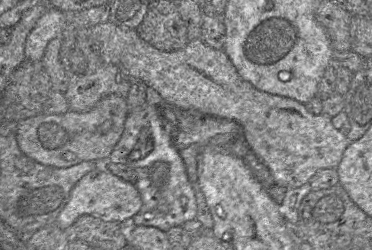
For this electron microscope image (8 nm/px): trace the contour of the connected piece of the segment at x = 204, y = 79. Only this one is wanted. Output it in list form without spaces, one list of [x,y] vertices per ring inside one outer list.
[[[111,21],[89,28],[69,28],[68,22],[65,36],[86,36],[104,62],[118,66],[132,79],[145,82],[151,90],[151,99],[160,99],[160,104],[172,106],[181,115],[236,121],[242,127],[251,151],[265,164],[276,184],[285,189],[308,183],[319,170],[336,169],[350,143],[347,136],[332,125],[332,118],[323,113],[313,115],[304,104],[292,98],[258,90],[239,75],[224,50],[210,47],[200,38],[189,41],[181,49],[166,52],[143,40],[137,30],[118,26]]]

